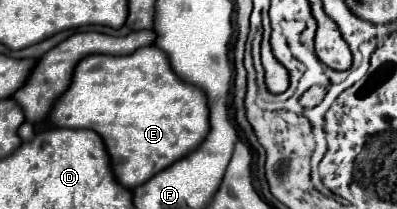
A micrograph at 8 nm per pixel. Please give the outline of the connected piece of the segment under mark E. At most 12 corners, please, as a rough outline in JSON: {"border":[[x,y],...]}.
{"border":[[167,54],[79,60],[47,116],[135,188],[209,134]]}

